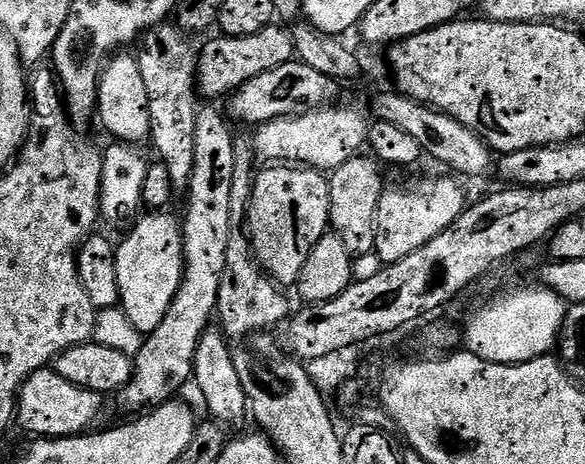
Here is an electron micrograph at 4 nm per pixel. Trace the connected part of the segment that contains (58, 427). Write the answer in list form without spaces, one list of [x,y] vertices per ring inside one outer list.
[[[46,366],[34,371],[23,382],[17,400],[17,423],[18,426],[23,426],[31,437],[65,439],[90,432],[103,411],[103,403],[104,396],[98,395],[96,391],[73,385],[73,381],[65,381],[65,377]]]

